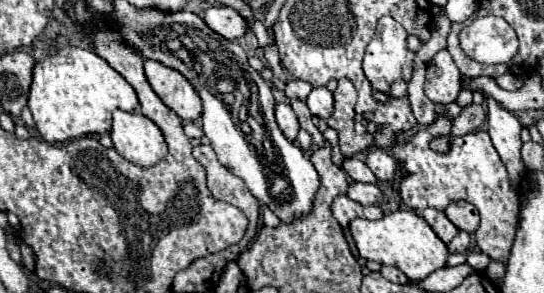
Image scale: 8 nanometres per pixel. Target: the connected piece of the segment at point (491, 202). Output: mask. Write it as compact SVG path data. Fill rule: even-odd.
M437 117L435 123L421 129L411 141L393 147L393 155L399 161L403 161L405 171L409 173L401 181L399 195L403 203L417 213L423 213L427 207L443 211L451 201L457 199L469 201L471 205L477 207L481 215L479 229L475 231L477 247L491 259L505 263L519 221L519 203L523 197L523 189L513 189L509 185L509 175L505 171L505 165L501 163L487 131L473 131L463 137L453 137L453 135L449 137L449 135L451 135L451 121L445 117ZM437 137L449 137L447 153L437 153L429 147L429 143Z

